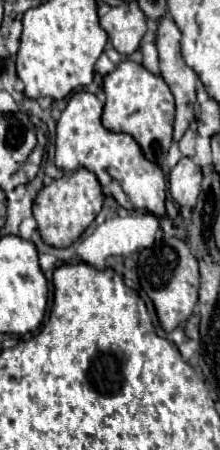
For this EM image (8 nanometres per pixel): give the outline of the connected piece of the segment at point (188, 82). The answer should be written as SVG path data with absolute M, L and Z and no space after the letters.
M171 16L163 18L159 22L157 30L157 48L159 48L159 68L163 80L169 84L175 104L177 104L177 116L175 116L175 140L181 140L185 130L189 128L189 122L195 118L195 88L197 88L197 72L189 66L185 66L185 60L181 58L181 32Z

